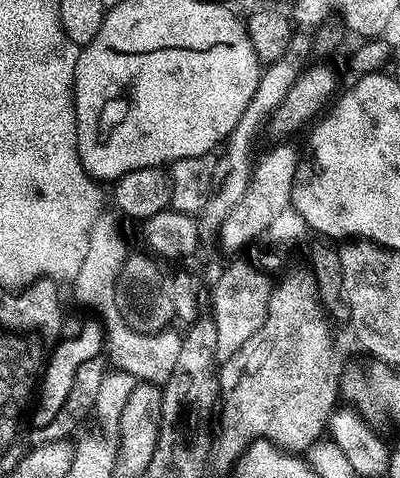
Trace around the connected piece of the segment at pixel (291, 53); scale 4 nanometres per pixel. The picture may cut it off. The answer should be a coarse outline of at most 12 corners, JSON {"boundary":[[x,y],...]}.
{"boundary":[[295,29],[217,155],[216,185],[196,215],[213,243],[248,188],[250,152],[311,65],[313,37]]}

